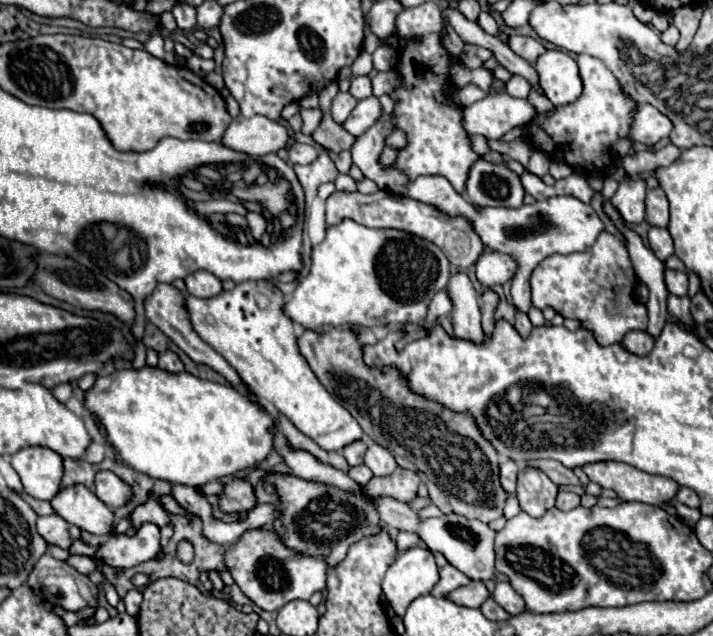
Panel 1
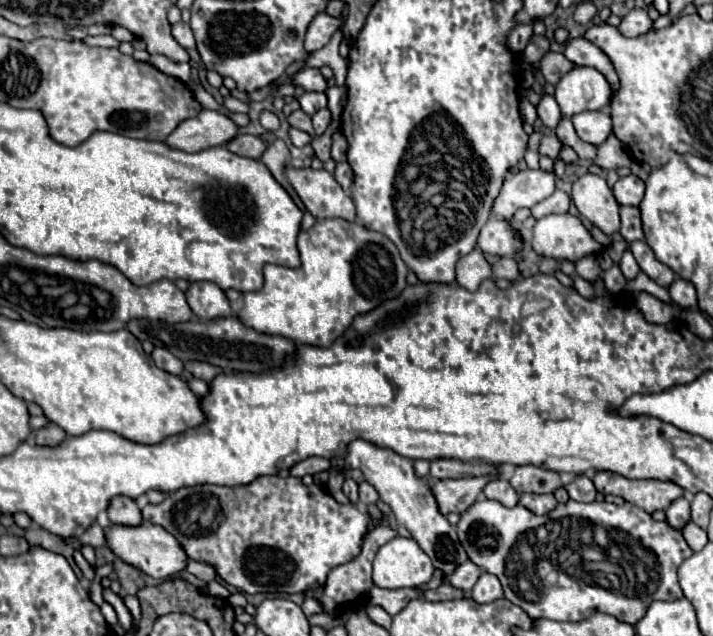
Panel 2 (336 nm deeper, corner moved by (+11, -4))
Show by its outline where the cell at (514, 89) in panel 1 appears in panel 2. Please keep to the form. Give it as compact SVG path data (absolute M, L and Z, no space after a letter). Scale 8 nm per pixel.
M541 95L541 101L537 103L537 115L549 129L555 129L561 121L561 109L551 95Z

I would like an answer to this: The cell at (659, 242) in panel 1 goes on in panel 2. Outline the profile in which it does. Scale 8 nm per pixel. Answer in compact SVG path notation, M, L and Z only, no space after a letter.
M621 207L621 229L619 233L627 243L635 239L645 239L643 225L641 225L641 213L637 207Z

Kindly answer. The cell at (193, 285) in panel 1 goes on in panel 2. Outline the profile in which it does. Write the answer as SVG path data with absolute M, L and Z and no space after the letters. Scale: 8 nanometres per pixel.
M209 281L189 283L189 289L185 295L187 295L187 303L193 309L193 313L203 321L209 321L213 317L231 315L229 301L227 301L225 293Z

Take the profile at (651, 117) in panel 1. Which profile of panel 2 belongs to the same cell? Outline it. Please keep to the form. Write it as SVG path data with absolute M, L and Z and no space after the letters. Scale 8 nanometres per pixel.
M585 111L571 119L579 139L599 147L613 135L613 121L607 111Z

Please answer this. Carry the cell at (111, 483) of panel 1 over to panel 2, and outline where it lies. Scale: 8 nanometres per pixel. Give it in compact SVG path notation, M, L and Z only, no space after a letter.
M113 497L109 507L107 507L107 515L111 519L111 523L115 525L139 525L141 523L141 511L135 505L135 501L131 497Z

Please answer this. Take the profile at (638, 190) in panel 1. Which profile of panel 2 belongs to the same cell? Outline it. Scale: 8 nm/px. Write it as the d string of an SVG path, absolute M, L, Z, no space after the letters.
M591 173L579 177L573 185L571 199L577 205L579 213L585 215L593 225L597 225L605 235L619 231L619 205L603 177Z

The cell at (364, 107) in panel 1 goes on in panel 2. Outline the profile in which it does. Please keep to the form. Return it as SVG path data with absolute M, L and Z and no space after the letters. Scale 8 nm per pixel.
M321 109L321 111L317 111L311 119L313 119L315 133L321 135L321 133L325 133L325 129L327 129L329 123L331 123L331 111L329 111L329 109Z

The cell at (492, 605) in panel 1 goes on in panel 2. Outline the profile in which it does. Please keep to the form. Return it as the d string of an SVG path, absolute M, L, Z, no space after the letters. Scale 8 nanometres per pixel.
M441 583L437 589L425 591L427 601L451 601L451 599L465 599L465 593L449 583Z

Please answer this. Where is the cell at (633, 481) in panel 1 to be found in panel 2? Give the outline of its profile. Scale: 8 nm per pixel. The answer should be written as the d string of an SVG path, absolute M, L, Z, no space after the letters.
M599 471L591 477L593 485L599 493L607 495L619 495L625 501L645 509L647 513L667 509L677 497L683 495L683 489L671 481L655 481L655 479L643 479L633 481L617 473Z

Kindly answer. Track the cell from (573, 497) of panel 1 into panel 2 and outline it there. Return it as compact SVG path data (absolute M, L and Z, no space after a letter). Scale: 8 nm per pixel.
M523 493L519 499L519 505L527 507L529 511L537 513L537 515L545 515L549 511L555 509L557 501L553 495L535 495L535 493Z

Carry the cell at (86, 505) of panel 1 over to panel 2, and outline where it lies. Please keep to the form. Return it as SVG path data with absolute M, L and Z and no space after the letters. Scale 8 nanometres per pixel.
M141 523L137 527L111 525L105 531L105 543L123 563L141 569L143 573L147 573L153 579L167 579L167 577L183 571L185 563L187 563L187 555L181 549L181 545L177 545L177 539L171 533L167 533L163 527L153 525L153 523Z

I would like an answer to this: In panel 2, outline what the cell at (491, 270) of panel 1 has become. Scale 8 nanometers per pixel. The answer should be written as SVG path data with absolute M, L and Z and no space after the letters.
M473 249L469 255L457 261L457 283L469 291L477 291L477 287L491 277L493 269L479 249Z

